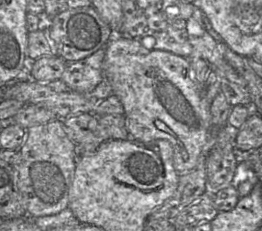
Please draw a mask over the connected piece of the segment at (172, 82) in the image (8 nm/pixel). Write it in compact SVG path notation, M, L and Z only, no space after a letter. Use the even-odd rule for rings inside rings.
M114 35L105 47L103 77L110 82L112 94L118 97L123 106L129 136L143 143L156 139L167 140L173 149L175 171L181 175L193 169L207 140L211 125L211 103L204 97L204 88L195 81L188 58L169 51L148 49L136 38Z

